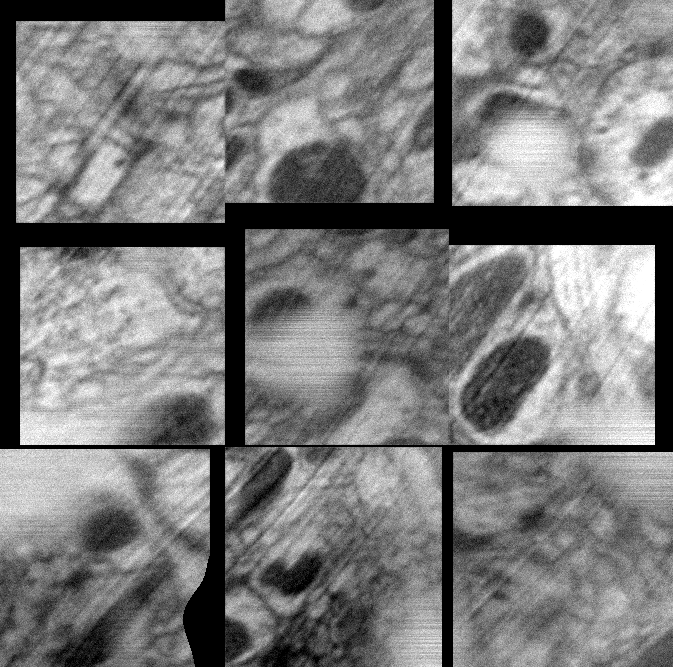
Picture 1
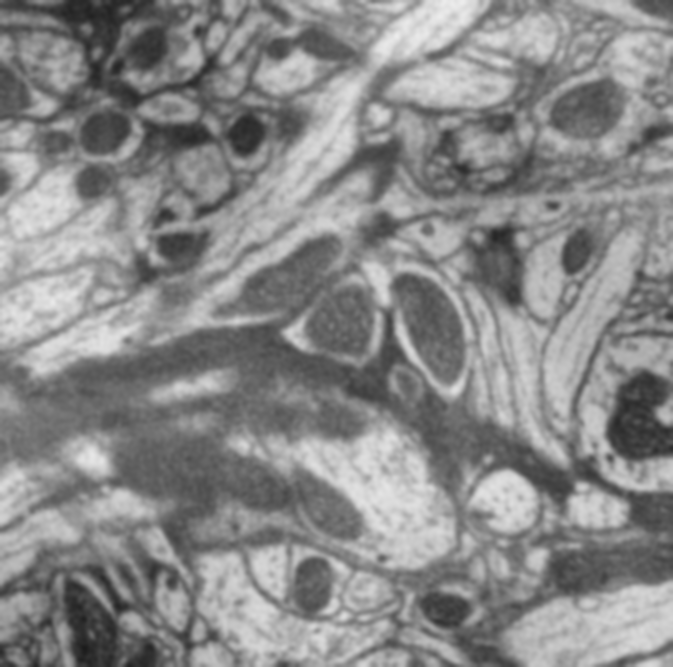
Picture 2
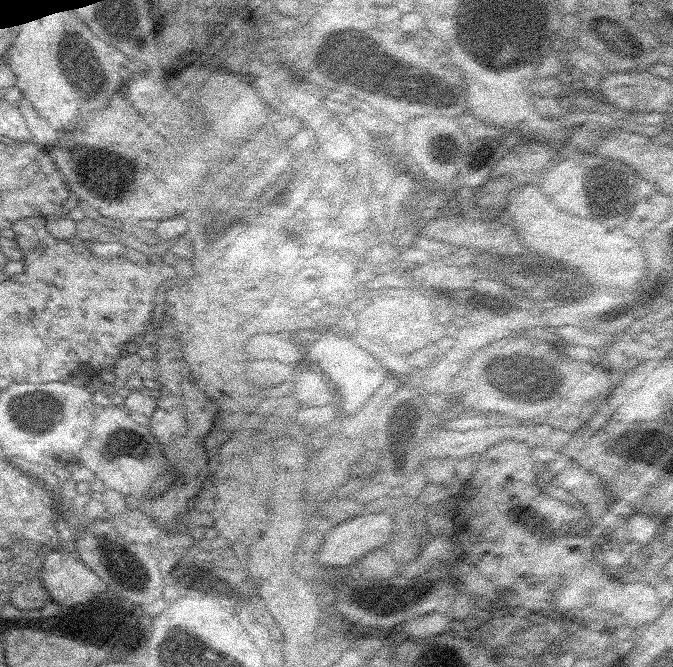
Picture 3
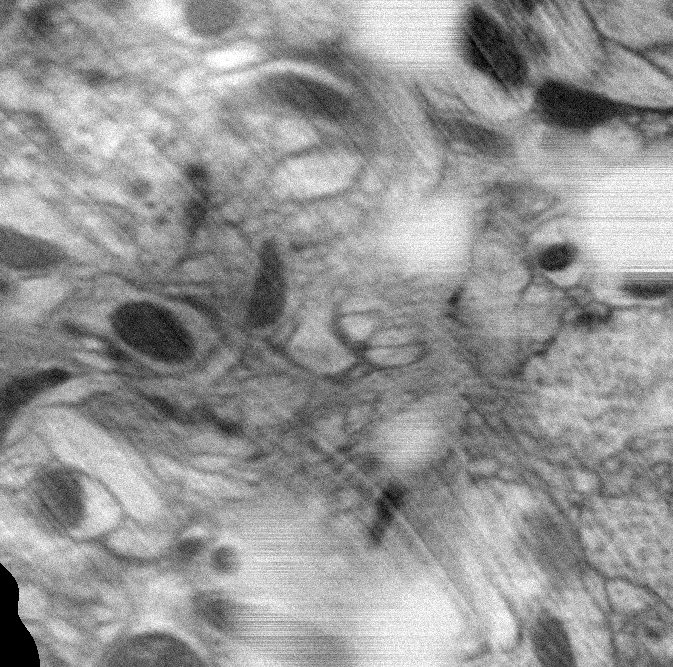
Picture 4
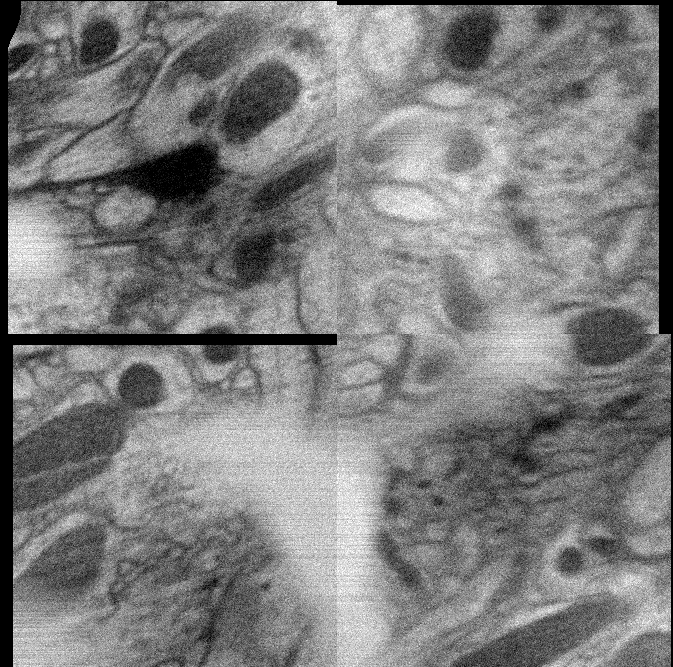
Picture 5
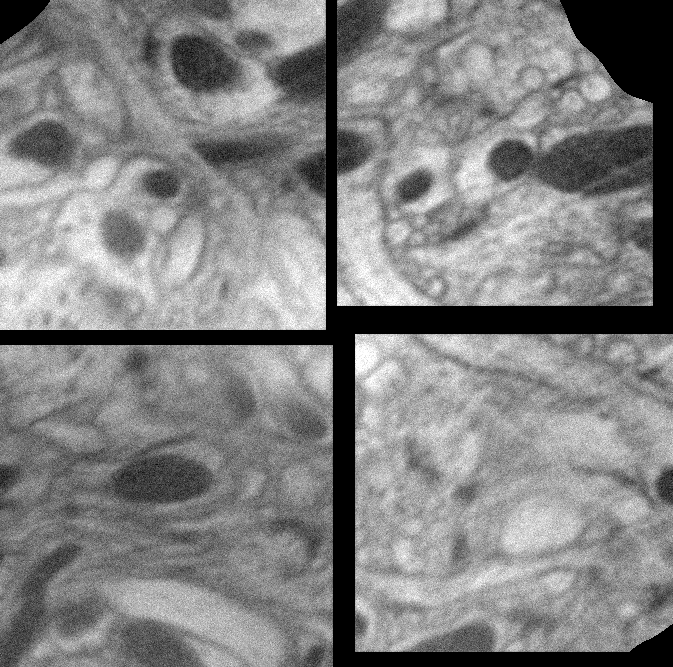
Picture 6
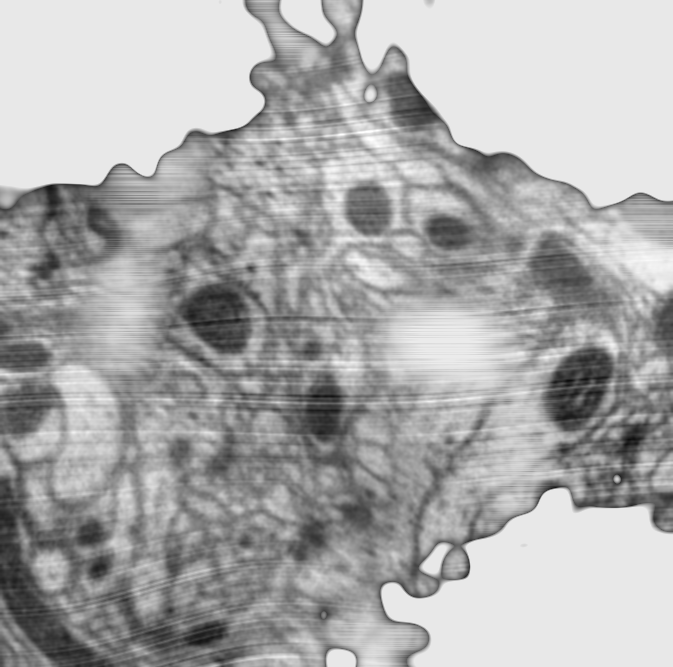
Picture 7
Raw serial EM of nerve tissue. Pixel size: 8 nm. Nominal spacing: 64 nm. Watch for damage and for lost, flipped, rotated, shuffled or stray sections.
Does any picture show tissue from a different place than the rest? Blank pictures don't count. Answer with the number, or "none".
2

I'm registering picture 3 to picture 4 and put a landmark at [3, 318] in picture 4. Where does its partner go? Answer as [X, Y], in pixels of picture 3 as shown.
[668, 375]

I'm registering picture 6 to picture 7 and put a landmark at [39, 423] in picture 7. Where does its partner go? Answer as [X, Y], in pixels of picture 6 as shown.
[200, 660]

